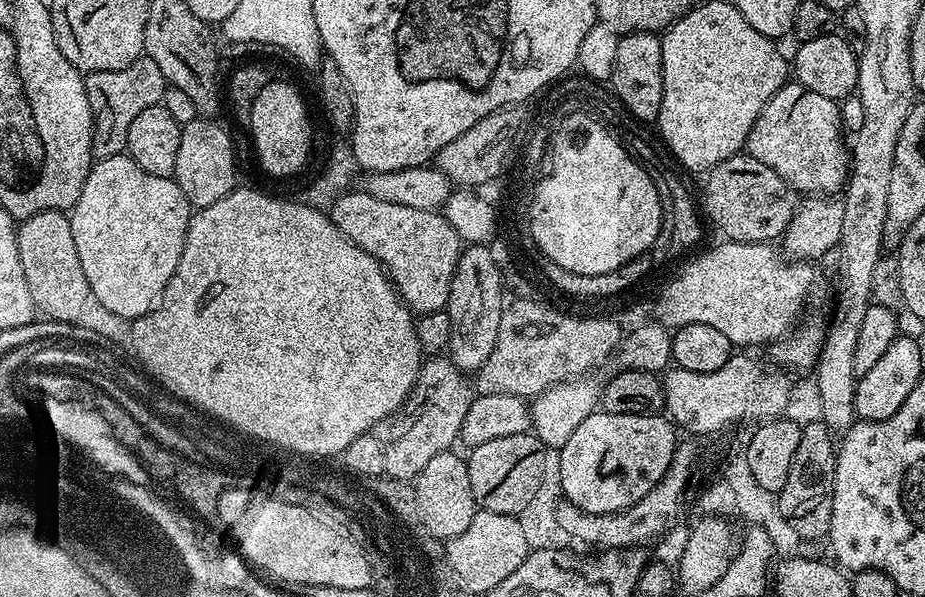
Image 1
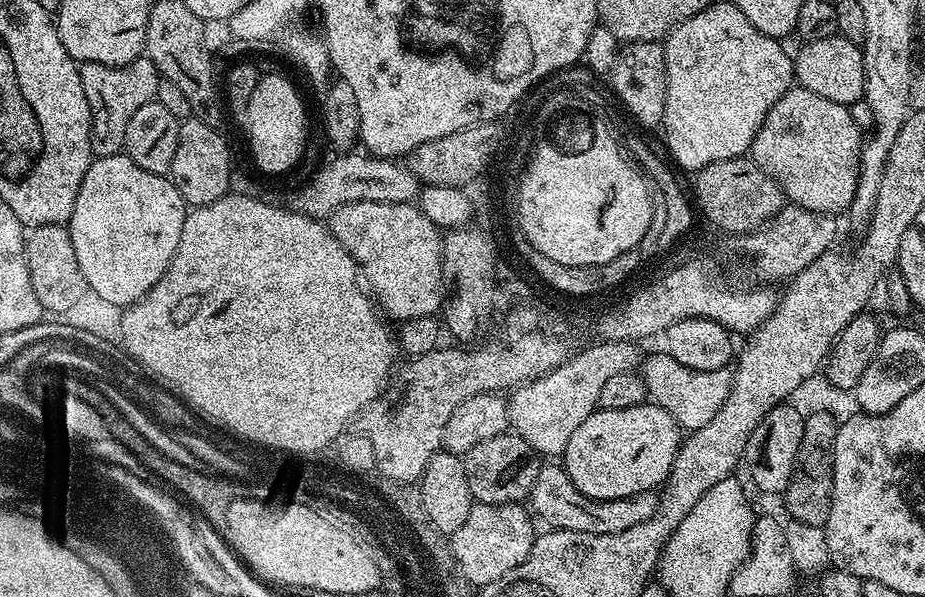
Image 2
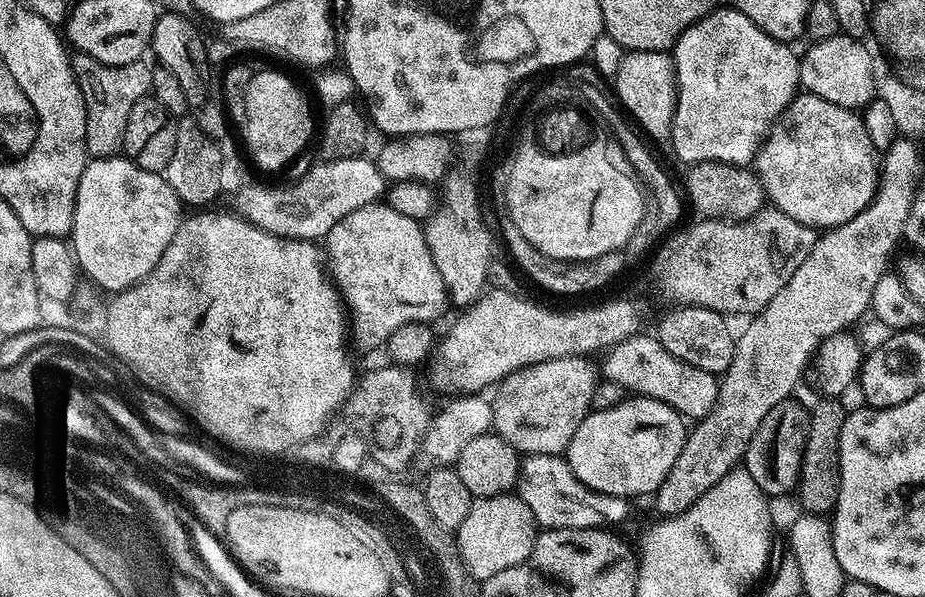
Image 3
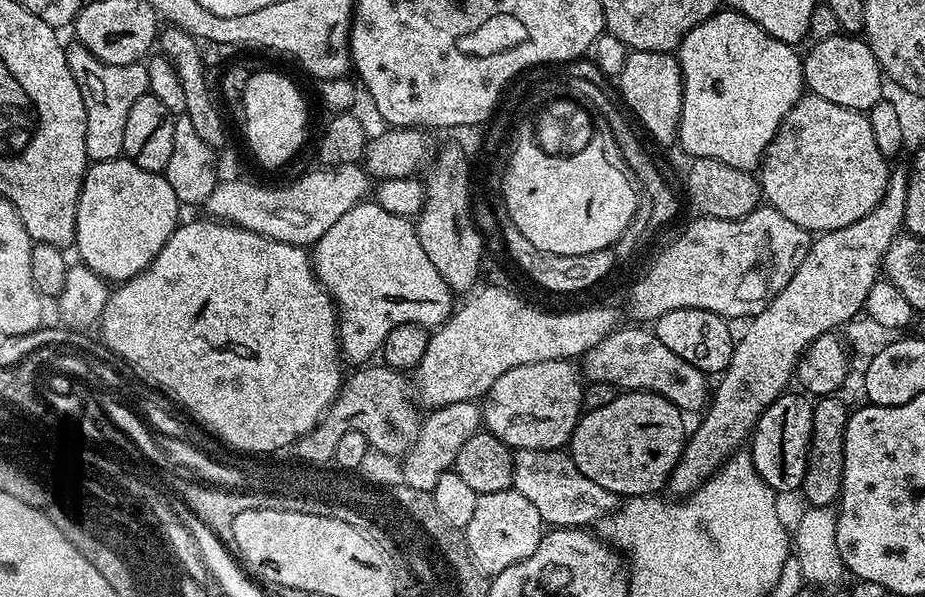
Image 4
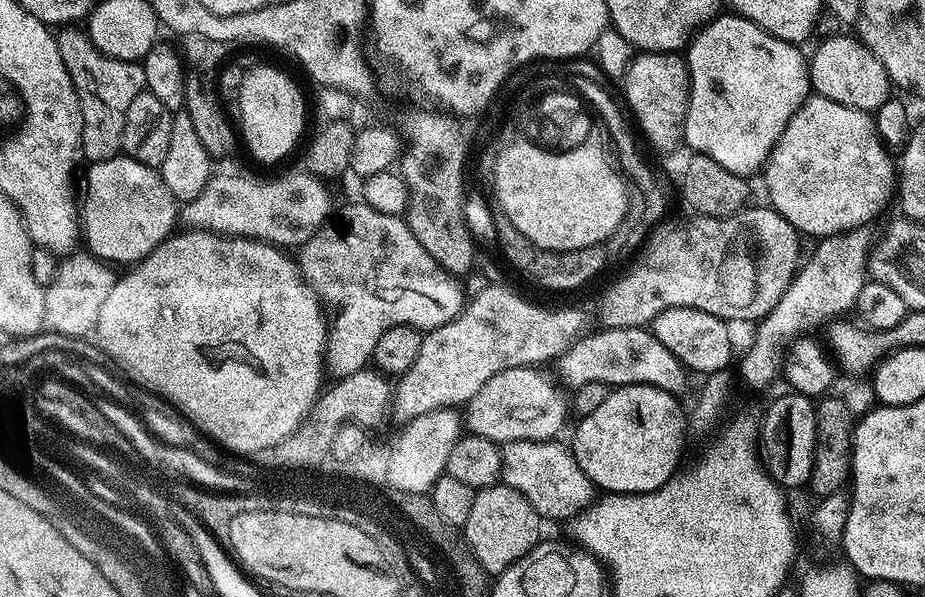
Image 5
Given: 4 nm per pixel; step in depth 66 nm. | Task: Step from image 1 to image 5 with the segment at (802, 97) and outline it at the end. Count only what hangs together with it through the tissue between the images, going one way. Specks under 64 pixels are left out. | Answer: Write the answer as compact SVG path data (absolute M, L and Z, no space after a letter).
M812 94L804 101L803 106L796 111L794 118L790 120L786 126L786 130L780 136L780 141L772 148L772 154L768 157L768 163L762 169L763 176L764 184L768 187L768 196L772 199L769 200L771 207L775 208L778 215L786 218L786 222L793 224L797 232L803 234L805 237L816 236L815 238L823 238L825 236L839 236L841 232L863 229L865 226L868 226L864 224L870 223L888 203L893 203L894 193L898 183L898 168L894 163L893 153L889 151L884 141L881 140L876 129L875 119L869 113L858 110L857 108L851 108L850 106L842 106L825 96Z

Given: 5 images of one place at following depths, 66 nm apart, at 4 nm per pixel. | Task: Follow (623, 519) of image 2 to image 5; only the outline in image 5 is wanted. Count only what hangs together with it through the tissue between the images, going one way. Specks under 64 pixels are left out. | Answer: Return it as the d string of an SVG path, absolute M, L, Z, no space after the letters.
M515 440L503 445L500 470L503 483L521 492L545 521L571 521L593 499L594 485L572 457L571 447L563 448L556 440Z

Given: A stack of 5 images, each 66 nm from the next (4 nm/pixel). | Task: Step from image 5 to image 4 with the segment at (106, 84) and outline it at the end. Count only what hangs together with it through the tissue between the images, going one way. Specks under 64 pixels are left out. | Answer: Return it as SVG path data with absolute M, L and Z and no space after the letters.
M79 42L69 43L64 53L66 66L70 66L70 74L74 74L74 82L78 82L78 90L82 90L82 102L86 106L86 154L89 161L121 159L126 117L134 102L148 92L147 63L107 64L90 54L90 50L86 50L86 46Z

